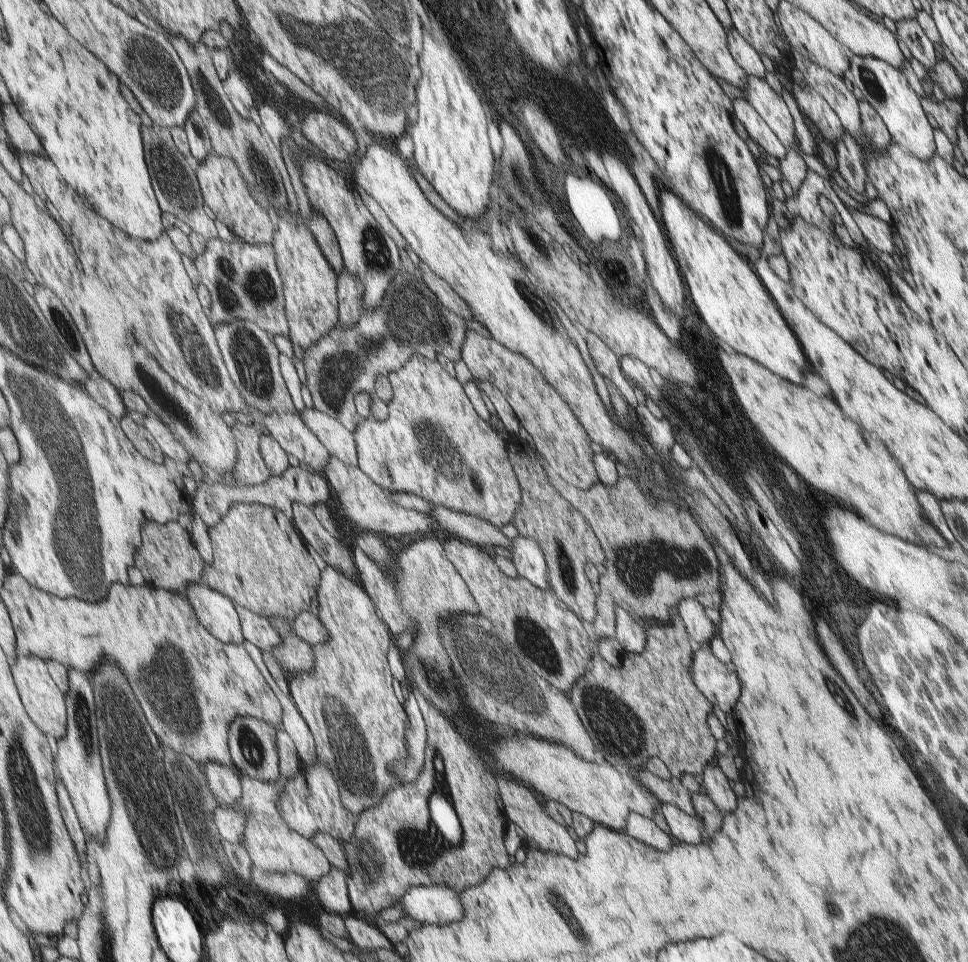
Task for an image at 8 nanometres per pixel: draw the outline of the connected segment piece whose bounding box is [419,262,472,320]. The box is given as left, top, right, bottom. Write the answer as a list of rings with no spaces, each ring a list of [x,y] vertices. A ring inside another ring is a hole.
[[[420,262],[419,270],[421,271],[421,276],[425,284],[429,286],[435,298],[437,298],[449,312],[465,320],[472,318],[465,302],[451,290],[451,287],[444,280],[441,280],[436,274],[433,274],[433,270],[429,268],[427,263]]]

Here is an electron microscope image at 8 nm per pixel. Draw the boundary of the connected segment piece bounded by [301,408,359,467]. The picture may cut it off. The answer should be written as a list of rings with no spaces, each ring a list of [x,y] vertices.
[[[305,408],[301,416],[333,457],[339,457],[343,462],[357,467],[359,458],[355,436],[339,419],[314,408]]]

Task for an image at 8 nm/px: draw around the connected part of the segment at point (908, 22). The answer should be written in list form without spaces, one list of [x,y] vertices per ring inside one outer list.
[[[915,18],[895,21],[894,24],[896,26],[894,30],[896,37],[909,50],[911,57],[913,56],[917,62],[920,62],[928,70],[936,64],[937,59],[933,45],[927,39]]]

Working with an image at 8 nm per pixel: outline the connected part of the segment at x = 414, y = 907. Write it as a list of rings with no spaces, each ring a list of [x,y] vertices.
[[[441,885],[413,887],[404,896],[403,916],[423,925],[444,925],[461,918],[463,907],[453,889]]]

